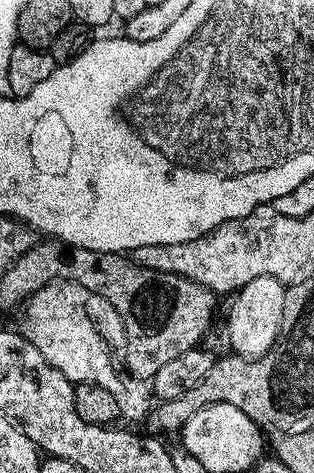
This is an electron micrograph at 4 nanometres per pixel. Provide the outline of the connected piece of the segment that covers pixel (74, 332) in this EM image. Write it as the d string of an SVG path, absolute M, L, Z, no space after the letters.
M59 280L44 286L30 295L24 305L26 313L22 316L21 331L26 340L44 354L44 358L53 368L60 370L71 384L99 384L104 386L120 402L121 419L145 421L152 407L152 388L145 380L127 378L114 365L110 357L110 348L104 337L98 333L90 312L86 309L88 293L84 286L69 280Z

